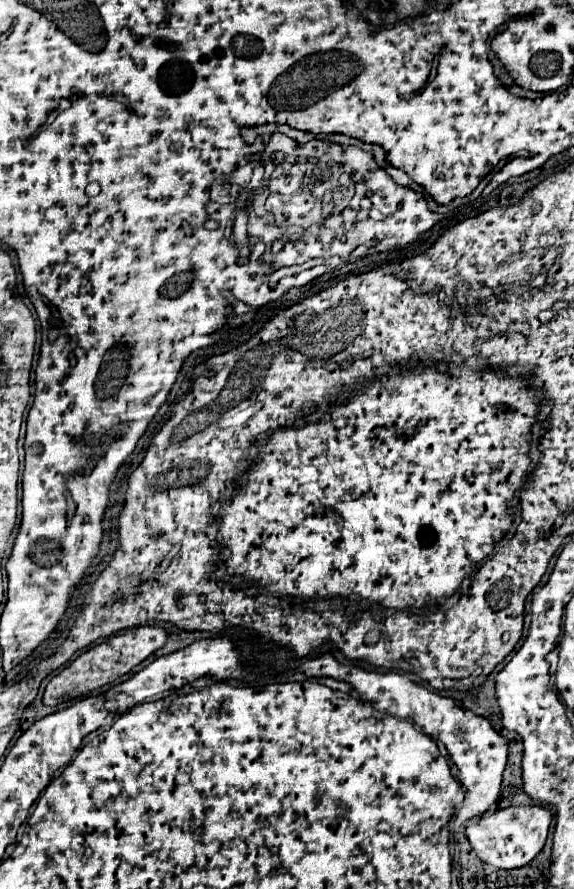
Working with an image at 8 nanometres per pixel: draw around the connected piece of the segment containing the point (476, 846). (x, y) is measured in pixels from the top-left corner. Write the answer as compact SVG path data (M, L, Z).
M529 804L509 806L499 812L471 820L465 828L465 836L471 842L471 848L475 850L475 854L485 864L511 870L511 868L529 864L543 850L545 840L549 836L551 820L553 820L551 810L543 806L529 806Z

